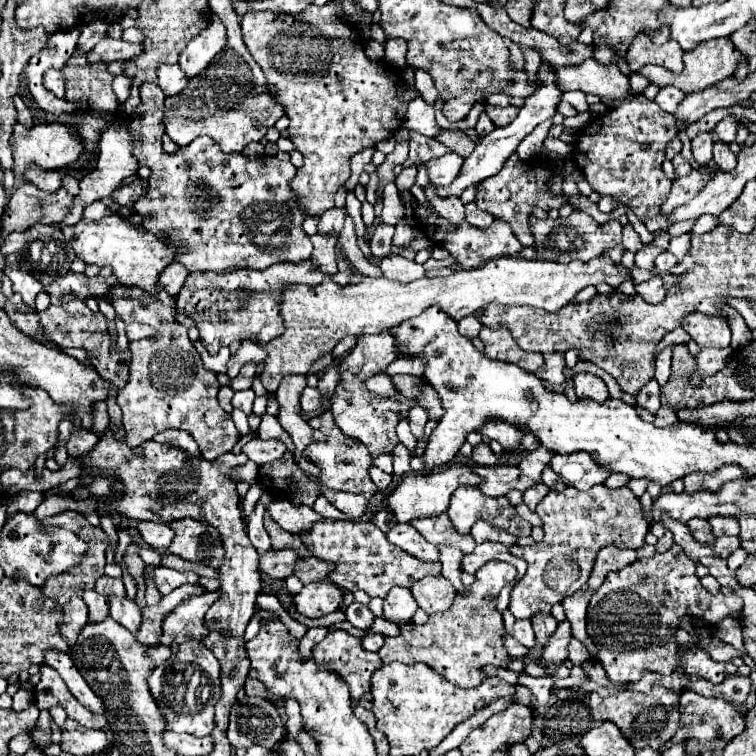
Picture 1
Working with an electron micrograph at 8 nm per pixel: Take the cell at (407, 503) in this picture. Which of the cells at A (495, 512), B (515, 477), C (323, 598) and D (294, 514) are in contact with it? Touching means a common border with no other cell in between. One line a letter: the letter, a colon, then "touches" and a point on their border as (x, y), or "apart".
A: touches (456, 489)
B: touches (477, 473)
C: apart
D: apart

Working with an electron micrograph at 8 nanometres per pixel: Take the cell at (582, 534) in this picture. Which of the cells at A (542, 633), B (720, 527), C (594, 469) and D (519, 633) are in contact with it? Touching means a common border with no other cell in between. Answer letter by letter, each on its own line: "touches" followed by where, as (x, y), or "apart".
A: touches (538, 612)
B: apart
C: touches (581, 489)
D: touches (523, 619)

